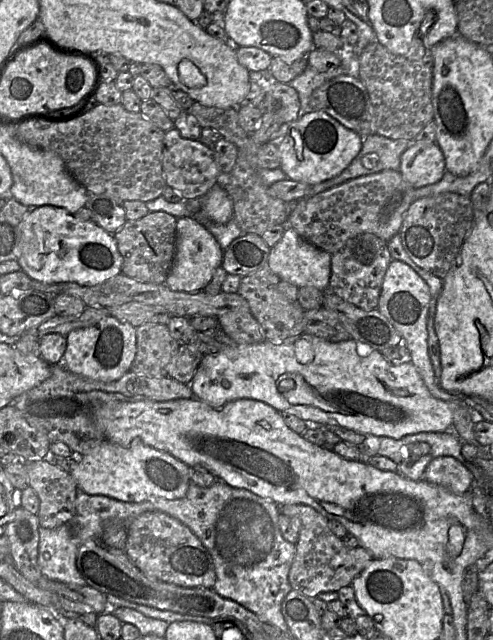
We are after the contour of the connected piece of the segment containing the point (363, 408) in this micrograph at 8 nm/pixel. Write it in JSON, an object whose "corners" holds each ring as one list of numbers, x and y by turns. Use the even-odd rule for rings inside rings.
{"corners":[[223,332,215,338,224,343,224,348,216,354,203,355,191,380,193,397,212,407,222,407,238,399,251,399,320,426,339,425,364,436,395,440,422,432,441,433,452,430,453,411,448,402,430,394,411,362,393,364,380,351,363,342,350,339,334,343,305,333,281,342,265,340,258,344,235,343]]}

